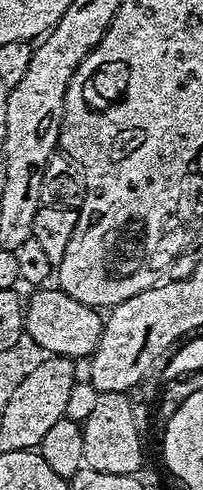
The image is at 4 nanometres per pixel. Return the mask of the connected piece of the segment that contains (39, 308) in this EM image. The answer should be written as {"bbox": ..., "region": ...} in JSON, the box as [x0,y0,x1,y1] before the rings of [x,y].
{"bbox":[23,288,104,360],"region":[[[39,288],[25,302],[23,311],[23,328],[26,337],[32,338],[47,356],[58,356],[72,360],[90,359],[97,348],[103,331],[104,315],[94,306],[73,300],[65,291],[52,288]]]}

